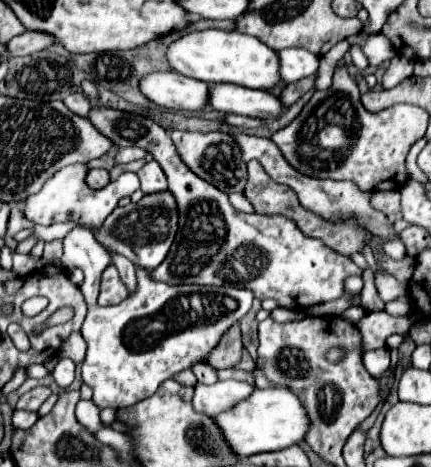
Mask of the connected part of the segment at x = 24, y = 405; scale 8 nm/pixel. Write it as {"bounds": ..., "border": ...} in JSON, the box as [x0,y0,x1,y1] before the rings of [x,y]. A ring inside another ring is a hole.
{"bounds":[17,386,51,410],"border":[[[37,386],[37,388],[33,388],[33,390],[29,390],[27,394],[23,394],[21,398],[19,398],[19,402],[17,402],[17,408],[19,410],[39,410],[39,406],[49,398],[49,394],[51,394],[51,390],[47,388],[47,386]]]}

